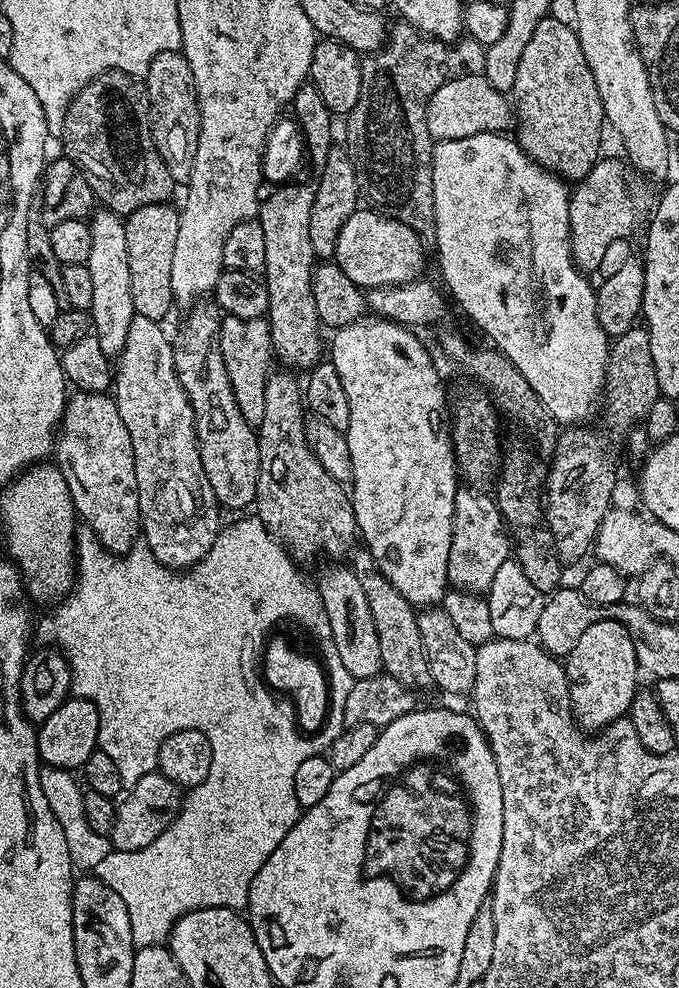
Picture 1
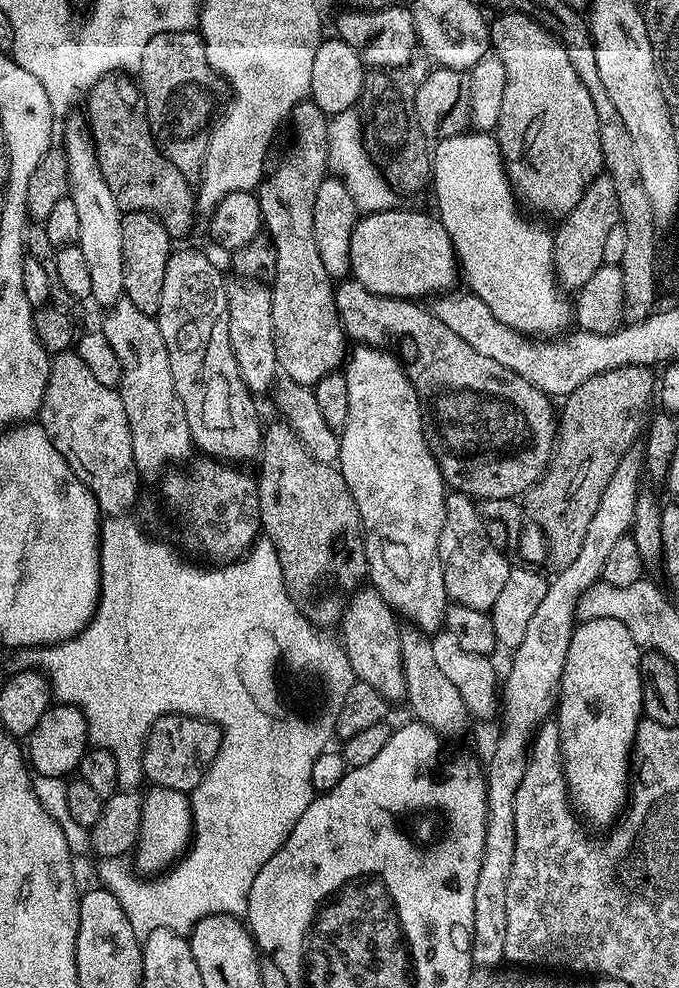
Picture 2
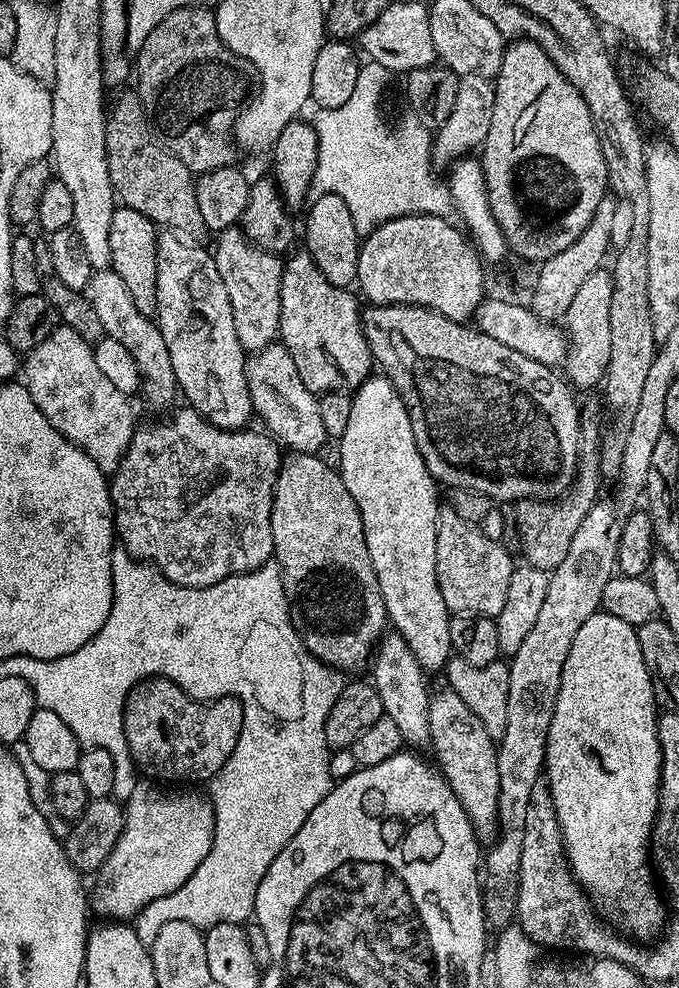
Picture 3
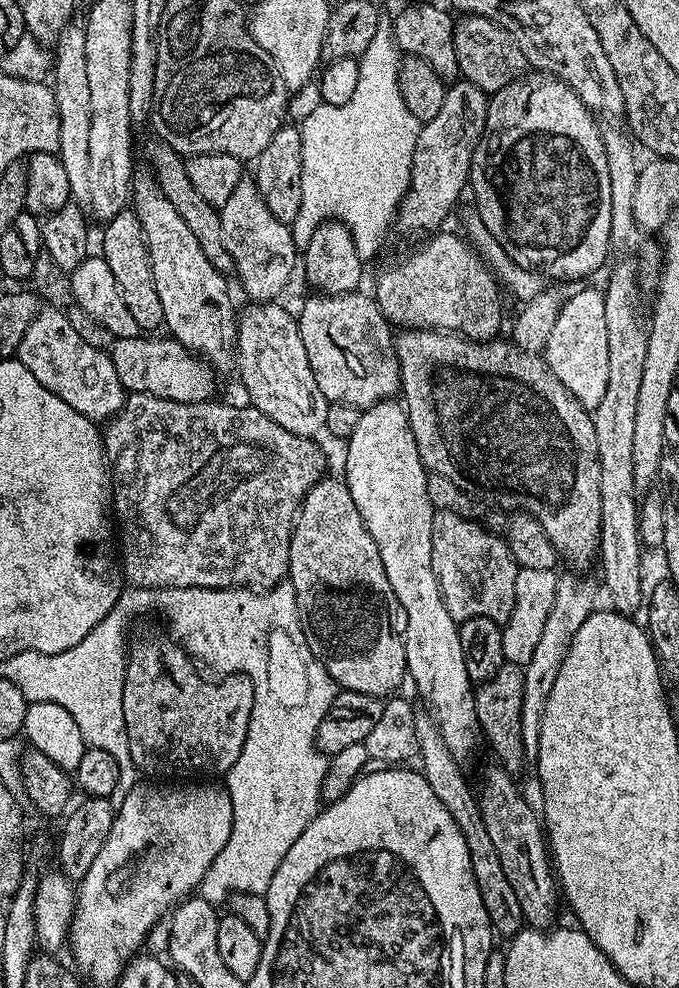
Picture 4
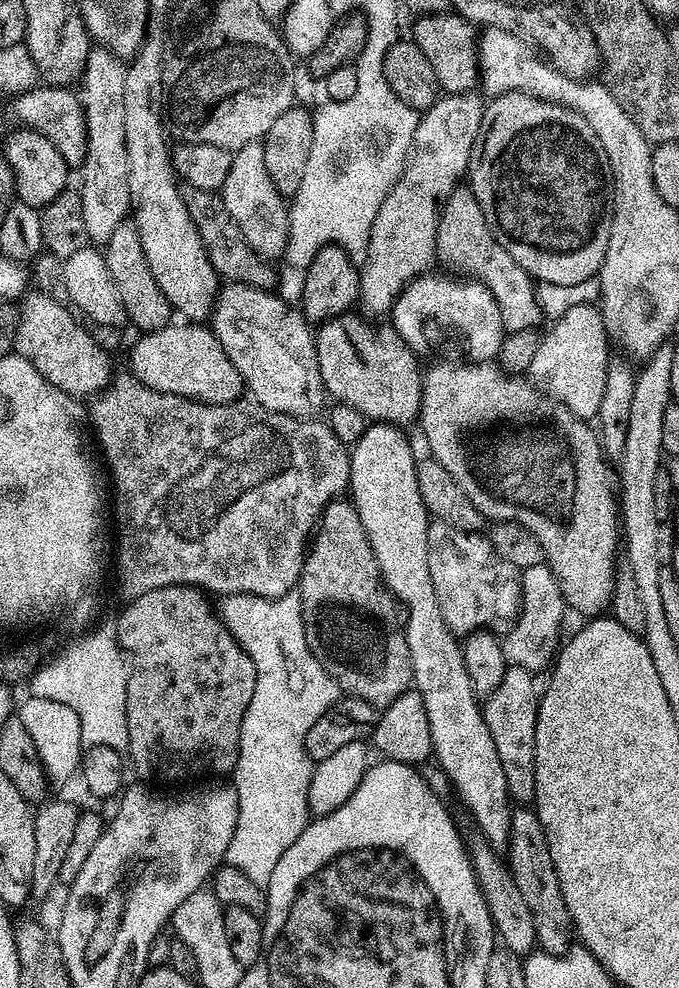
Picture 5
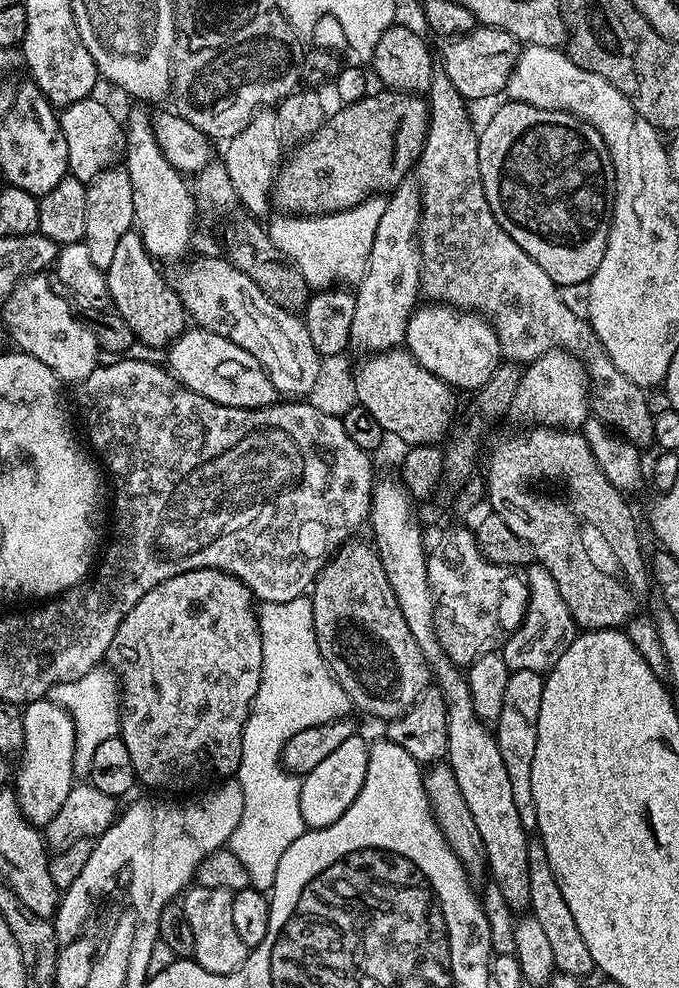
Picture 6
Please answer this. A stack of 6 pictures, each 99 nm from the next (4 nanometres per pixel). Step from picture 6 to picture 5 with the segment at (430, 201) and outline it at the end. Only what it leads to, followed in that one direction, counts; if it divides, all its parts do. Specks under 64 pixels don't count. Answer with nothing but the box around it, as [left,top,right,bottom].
[435,186,540,332]

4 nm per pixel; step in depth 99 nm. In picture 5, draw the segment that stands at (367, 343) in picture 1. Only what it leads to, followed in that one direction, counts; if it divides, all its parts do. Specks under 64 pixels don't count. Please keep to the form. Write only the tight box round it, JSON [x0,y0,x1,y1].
[350,422,514,850]

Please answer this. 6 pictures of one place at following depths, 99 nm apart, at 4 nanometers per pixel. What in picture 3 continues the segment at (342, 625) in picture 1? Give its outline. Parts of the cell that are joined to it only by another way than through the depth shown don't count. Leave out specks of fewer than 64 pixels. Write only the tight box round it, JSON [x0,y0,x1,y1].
[370,634,431,745]

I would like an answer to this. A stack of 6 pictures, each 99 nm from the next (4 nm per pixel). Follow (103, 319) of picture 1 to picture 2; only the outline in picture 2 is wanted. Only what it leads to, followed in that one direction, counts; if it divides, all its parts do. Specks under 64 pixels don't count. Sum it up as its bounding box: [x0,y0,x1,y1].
[62,114,124,310]

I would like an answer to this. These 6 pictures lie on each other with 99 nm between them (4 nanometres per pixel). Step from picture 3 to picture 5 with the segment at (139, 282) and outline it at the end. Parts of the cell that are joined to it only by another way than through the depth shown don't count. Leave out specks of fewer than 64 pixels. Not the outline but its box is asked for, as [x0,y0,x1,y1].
[102,219,174,333]

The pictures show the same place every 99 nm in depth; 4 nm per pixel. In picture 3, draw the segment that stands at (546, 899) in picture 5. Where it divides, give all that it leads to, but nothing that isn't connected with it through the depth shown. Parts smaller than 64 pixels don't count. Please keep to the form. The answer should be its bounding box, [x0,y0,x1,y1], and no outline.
[428,686,498,842]

